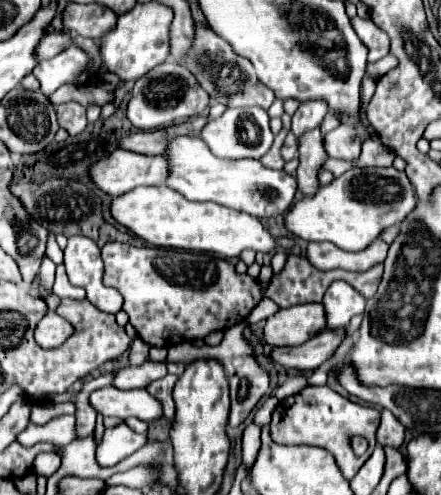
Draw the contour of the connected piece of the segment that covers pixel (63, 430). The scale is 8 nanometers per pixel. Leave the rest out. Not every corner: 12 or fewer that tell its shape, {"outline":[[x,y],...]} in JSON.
{"outline":[[56,416],[28,424],[18,442],[66,446],[76,438],[76,418]]}

